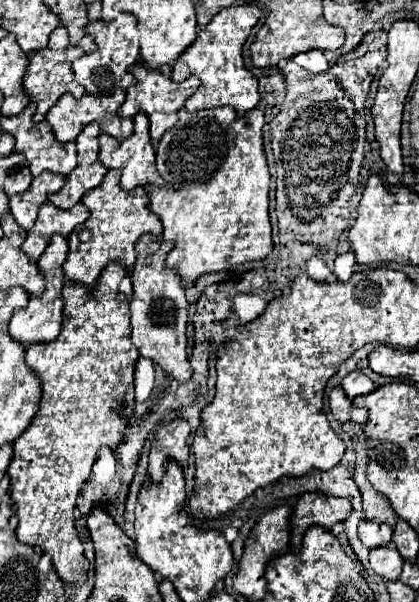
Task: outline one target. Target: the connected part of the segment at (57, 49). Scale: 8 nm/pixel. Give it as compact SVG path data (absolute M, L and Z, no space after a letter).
M59 26L59 28L53 30L53 34L51 34L51 38L49 38L49 44L47 44L45 48L41 48L41 50L29 54L29 62L31 62L31 64L29 64L29 68L27 68L23 86L25 86L25 92L29 94L31 102L35 100L35 104L37 104L37 112L35 112L35 116L33 116L33 122L35 122L35 124L39 124L39 122L45 120L49 108L55 106L57 100L59 100L59 96L63 96L65 92L73 94L75 98L81 98L81 96L85 94L83 86L81 86L79 82L75 82L77 78L75 78L75 74L73 74L73 70L71 70L71 62L77 60L81 54L83 54L83 50L81 50L79 46L73 46L73 44L69 42L69 32L67 32L67 28L63 28L63 26Z

